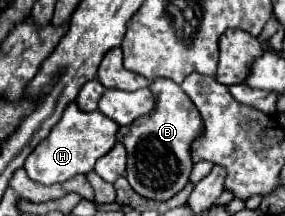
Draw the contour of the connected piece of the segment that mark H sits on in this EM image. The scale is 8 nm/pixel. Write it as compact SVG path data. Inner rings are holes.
M70 103L62 115L62 119L52 127L50 135L28 155L24 169L28 175L42 183L42 185L54 185L62 183L78 173L88 173L94 169L94 163L98 157L106 155L114 143L116 143L118 123L112 119L106 119L100 111L80 111L76 103Z

